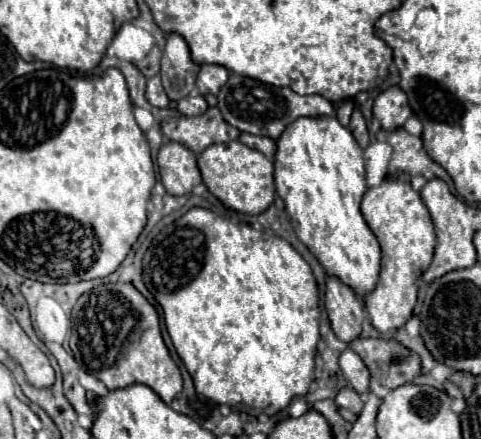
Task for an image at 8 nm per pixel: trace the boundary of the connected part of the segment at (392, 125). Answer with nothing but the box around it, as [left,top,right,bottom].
[372,87,412,131]

